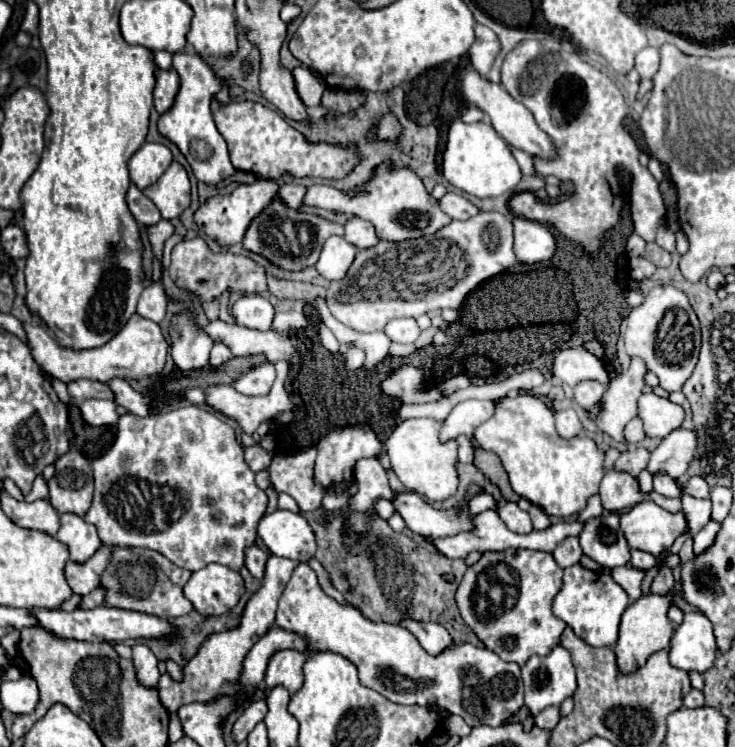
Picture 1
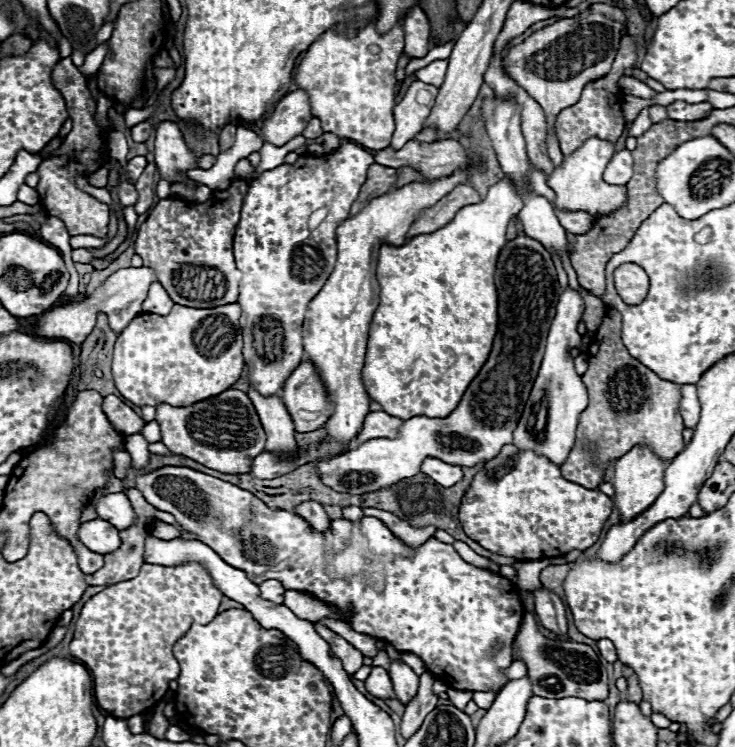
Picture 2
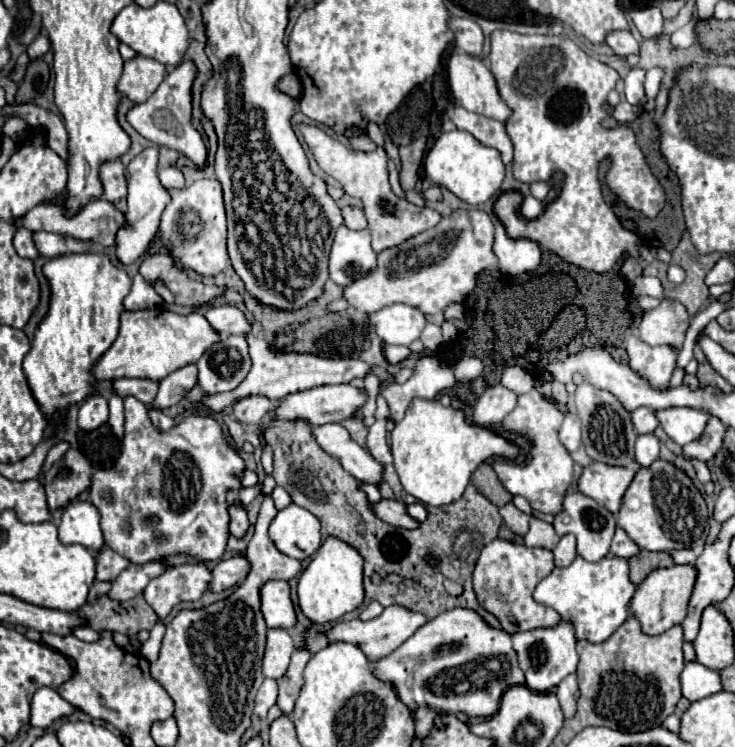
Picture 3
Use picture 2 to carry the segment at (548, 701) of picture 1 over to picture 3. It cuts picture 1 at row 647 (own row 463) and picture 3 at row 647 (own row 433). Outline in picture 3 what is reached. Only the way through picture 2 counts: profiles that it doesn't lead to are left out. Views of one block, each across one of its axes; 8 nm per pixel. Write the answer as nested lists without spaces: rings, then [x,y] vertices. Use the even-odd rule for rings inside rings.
[[[560,620],[550,628],[534,628],[526,632],[512,634],[514,650],[518,652],[520,668],[526,674],[526,686],[536,692],[554,690],[568,674],[576,672],[578,654],[576,654],[576,630],[570,620]]]

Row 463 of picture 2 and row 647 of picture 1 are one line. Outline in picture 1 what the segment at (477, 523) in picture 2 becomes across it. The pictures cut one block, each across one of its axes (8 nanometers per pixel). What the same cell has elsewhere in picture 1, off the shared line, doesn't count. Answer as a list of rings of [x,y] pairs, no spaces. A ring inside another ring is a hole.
[[[484,552],[476,564],[468,566],[458,586],[456,602],[462,618],[486,648],[494,650],[502,660],[524,664],[532,654],[548,654],[560,642],[566,622],[556,618],[550,610],[560,586],[562,568],[548,552]]]

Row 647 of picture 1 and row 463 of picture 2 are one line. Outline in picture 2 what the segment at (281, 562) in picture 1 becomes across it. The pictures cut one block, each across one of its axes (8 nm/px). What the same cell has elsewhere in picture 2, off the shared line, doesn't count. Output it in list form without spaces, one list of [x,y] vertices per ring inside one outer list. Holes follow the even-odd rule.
[[[228,388],[218,396],[210,396],[192,406],[174,408],[168,404],[156,406],[156,422],[162,430],[162,442],[172,454],[188,456],[212,470],[226,474],[246,474],[252,462],[264,452],[266,434],[258,414],[246,392]]]

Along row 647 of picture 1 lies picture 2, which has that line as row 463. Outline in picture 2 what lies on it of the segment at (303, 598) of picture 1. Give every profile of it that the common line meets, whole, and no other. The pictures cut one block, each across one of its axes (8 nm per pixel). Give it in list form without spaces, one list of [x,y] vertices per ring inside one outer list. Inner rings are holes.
[[[524,234],[508,240],[500,250],[494,282],[498,290],[498,332],[486,364],[468,386],[458,408],[448,418],[414,416],[402,424],[400,436],[394,440],[372,438],[356,450],[314,462],[324,486],[342,494],[366,494],[418,474],[422,460],[428,456],[456,466],[474,466],[492,460],[504,444],[512,442],[512,432],[544,356],[544,318],[554,314],[560,286],[550,252],[538,248],[538,244],[528,244]]]

